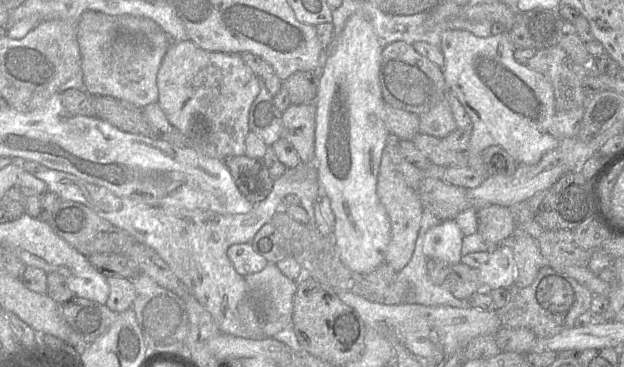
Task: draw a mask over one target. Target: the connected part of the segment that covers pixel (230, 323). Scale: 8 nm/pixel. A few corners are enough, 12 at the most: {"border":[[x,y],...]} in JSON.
{"border":[[315,161],[288,168],[245,214],[163,209],[52,169],[33,176],[152,248],[242,337],[248,293],[227,255],[289,194],[315,224]]}

